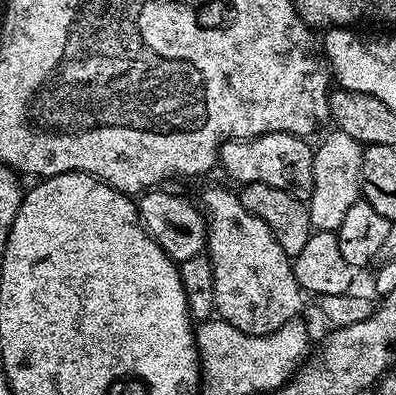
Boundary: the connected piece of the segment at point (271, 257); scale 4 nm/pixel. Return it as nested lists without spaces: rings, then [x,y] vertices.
[[[210,187],[203,193],[202,199],[208,216],[208,256],[214,270],[215,312],[227,323],[249,335],[270,335],[295,322],[301,316],[298,314],[302,311],[304,292],[294,276],[291,256],[280,249],[276,237],[272,237],[272,229],[268,229],[260,217],[244,209],[241,198],[226,187]]]

